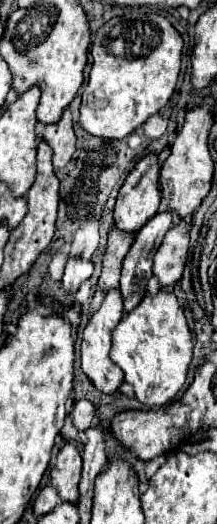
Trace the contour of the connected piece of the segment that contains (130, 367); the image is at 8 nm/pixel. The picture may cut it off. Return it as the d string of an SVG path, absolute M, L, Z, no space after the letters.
M159 291L155 297L145 295L145 299L119 321L119 327L115 327L109 357L125 373L125 381L135 387L137 401L147 407L163 407L173 401L185 385L193 357L193 335L177 297L169 291Z

